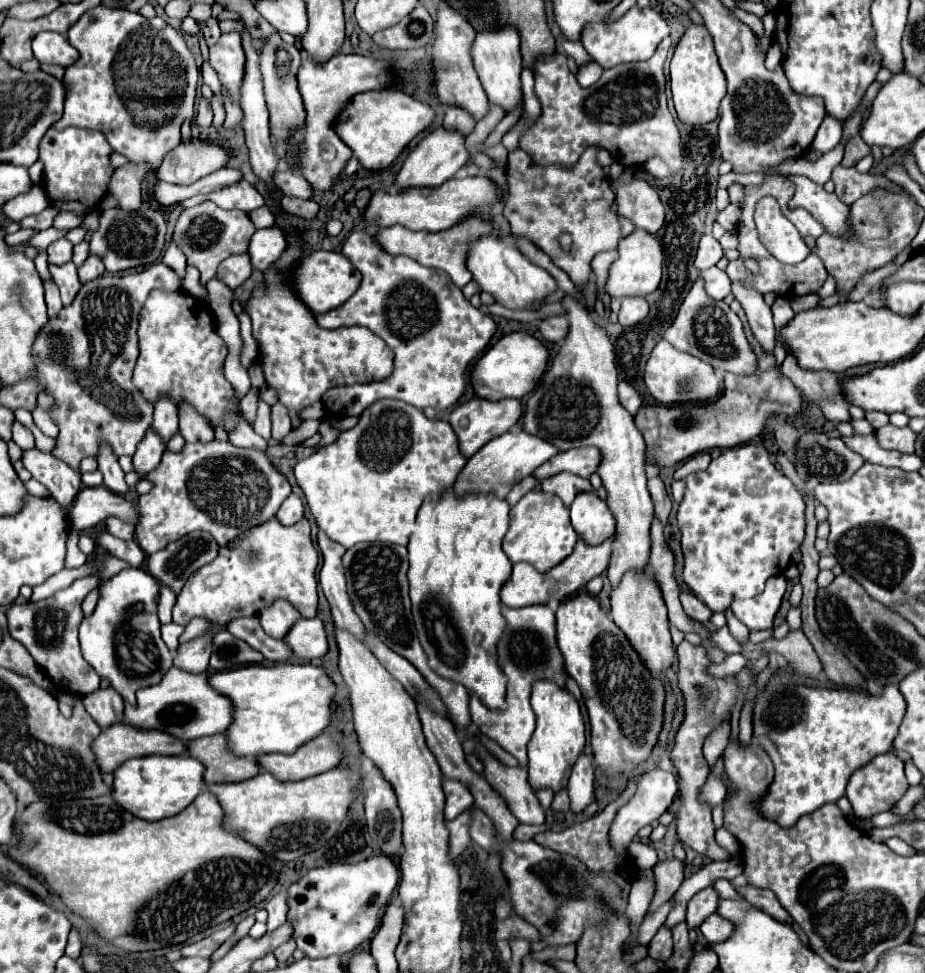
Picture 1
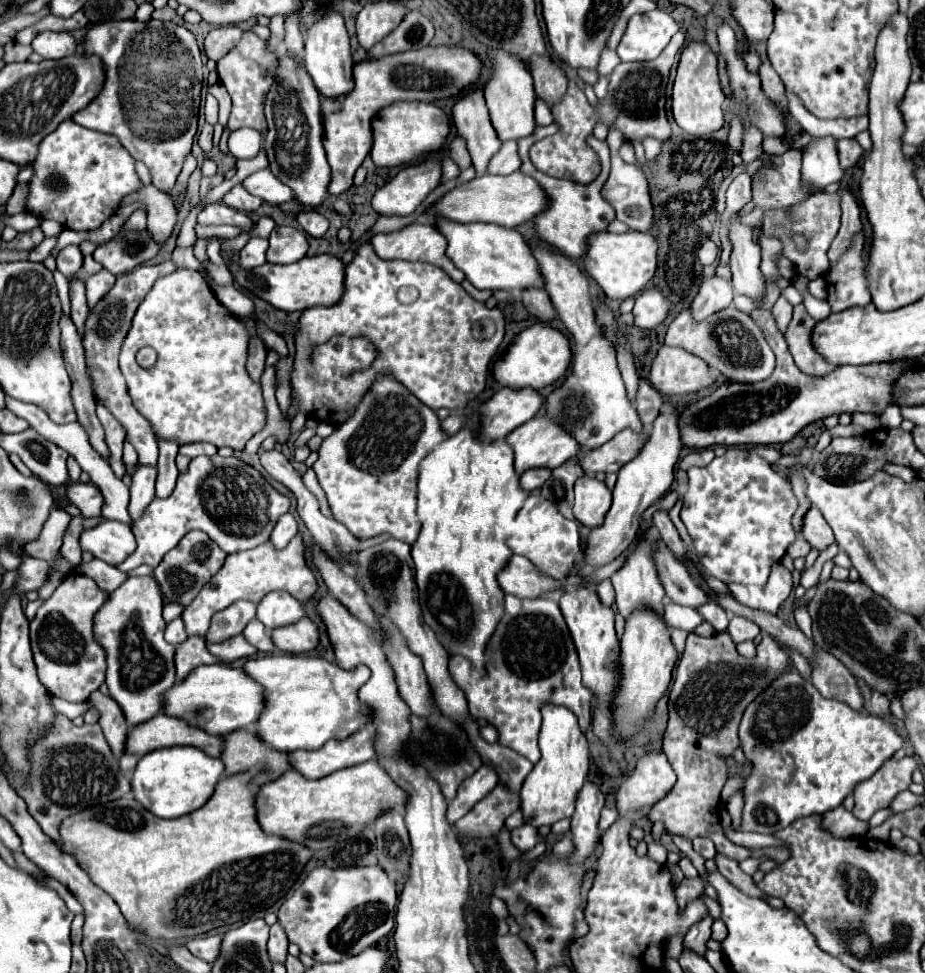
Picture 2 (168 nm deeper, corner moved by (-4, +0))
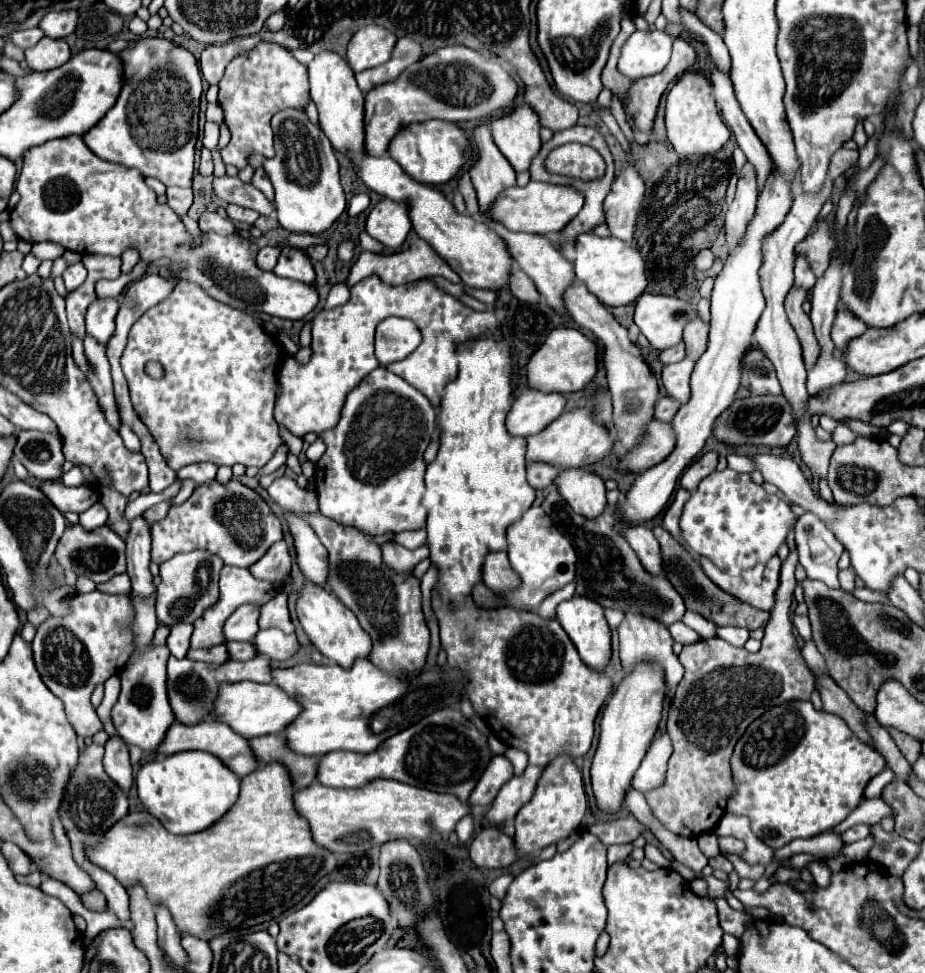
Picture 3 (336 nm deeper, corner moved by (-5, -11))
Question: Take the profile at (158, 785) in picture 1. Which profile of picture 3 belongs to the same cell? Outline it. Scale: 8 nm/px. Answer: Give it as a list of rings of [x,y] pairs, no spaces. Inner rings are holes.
[[[182,751],[144,763],[136,775],[136,791],[144,809],[170,833],[190,835],[210,827],[234,805],[240,791],[240,779],[210,753]]]

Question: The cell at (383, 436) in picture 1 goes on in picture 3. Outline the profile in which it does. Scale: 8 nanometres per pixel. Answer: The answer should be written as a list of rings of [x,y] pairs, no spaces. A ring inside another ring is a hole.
[[[378,367],[346,397],[342,407],[342,417],[334,431],[322,433],[326,443],[326,453],[316,463],[316,495],[320,503],[320,513],[334,519],[340,525],[360,529],[368,535],[416,531],[426,525],[426,511],[420,505],[424,493],[424,451],[436,429],[436,409],[430,401],[408,381],[390,373],[386,367]]]

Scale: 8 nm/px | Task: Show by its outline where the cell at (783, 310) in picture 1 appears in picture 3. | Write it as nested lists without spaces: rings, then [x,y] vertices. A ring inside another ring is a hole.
[[[803,255],[796,256],[794,276],[794,287],[804,289],[806,291],[813,288],[817,280]]]

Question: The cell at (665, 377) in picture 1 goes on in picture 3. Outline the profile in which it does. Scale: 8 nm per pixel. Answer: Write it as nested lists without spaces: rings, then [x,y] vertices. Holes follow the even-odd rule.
[[[690,357],[678,361],[678,363],[670,363],[664,365],[662,369],[662,385],[666,389],[666,393],[680,401],[686,403],[690,399],[690,375],[694,369],[694,361]]]

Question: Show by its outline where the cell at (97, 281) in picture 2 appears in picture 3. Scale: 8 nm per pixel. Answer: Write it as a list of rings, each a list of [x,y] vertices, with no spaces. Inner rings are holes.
[[[98,297],[86,313],[86,331],[102,345],[114,333],[114,317],[118,311],[118,297]]]

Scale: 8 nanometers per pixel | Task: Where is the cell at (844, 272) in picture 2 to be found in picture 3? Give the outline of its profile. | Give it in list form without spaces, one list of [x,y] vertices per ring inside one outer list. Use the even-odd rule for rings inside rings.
[[[840,301],[838,313],[836,313],[836,319],[832,325],[832,341],[836,343],[836,347],[842,351],[852,337],[862,335],[866,329],[868,329],[868,325],[864,325],[864,321],[860,321],[858,317],[854,317],[854,313]]]

